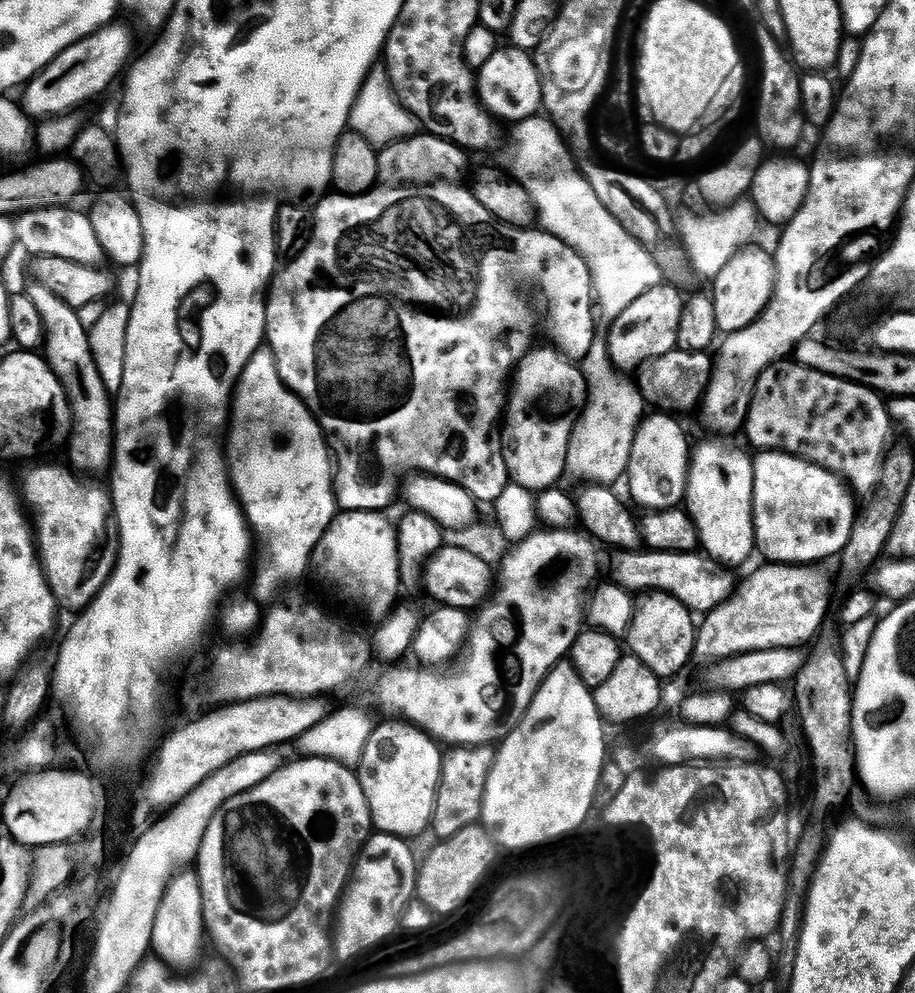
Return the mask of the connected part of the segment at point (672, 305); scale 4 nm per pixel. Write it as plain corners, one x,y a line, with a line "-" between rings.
662,283
648,290
635,302
631,303
620,317
611,321
608,330
608,354
617,369
639,370
651,360
662,358
666,354
677,351
679,342
679,323
686,307
682,292

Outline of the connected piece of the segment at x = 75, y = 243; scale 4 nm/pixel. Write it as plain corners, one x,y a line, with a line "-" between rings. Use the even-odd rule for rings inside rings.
65,206
63,208
40,208
38,211
21,213
15,219
15,238
17,247
35,257
58,257
64,261
74,261
85,268
97,269
99,262
105,261
105,254
94,232
91,217

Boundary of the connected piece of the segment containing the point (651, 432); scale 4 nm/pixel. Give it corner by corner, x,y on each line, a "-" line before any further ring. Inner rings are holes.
668,414
649,415
637,430
630,450
629,466
626,475
626,485
632,491
632,496
641,504
644,510
672,510
683,505
688,490
688,469
690,467
690,452
688,456
688,436
679,424
679,419

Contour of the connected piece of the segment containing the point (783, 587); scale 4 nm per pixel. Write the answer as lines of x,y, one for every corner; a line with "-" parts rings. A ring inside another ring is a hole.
771,562
763,566
765,568
750,573
741,584
739,581
732,595
703,617
704,625
701,623
698,628
703,653
734,658
743,648
753,648
756,654
768,654
804,644
821,631
824,604
819,596
824,592
823,567
-
800,592
809,596
809,600
800,601

